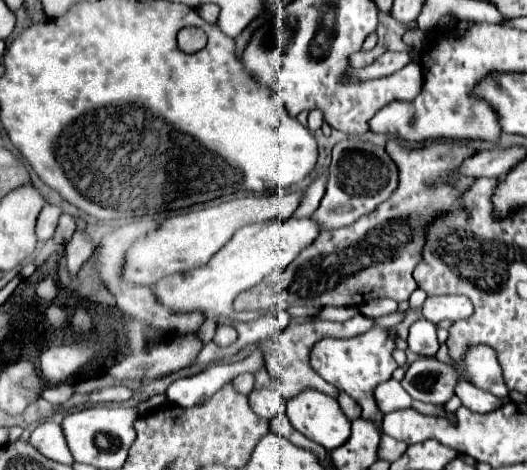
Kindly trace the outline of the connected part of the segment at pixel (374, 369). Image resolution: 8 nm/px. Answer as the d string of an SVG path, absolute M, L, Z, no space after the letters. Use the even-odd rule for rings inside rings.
M373 327L367 333L351 337L351 339L321 339L319 343L313 345L313 351L309 355L309 365L327 383L351 395L361 405L363 419L373 421L377 427L381 427L383 413L375 405L373 389L379 383L389 381L391 373L397 369L397 363L391 357L393 349L395 349L395 337L389 335L389 331L383 327Z

